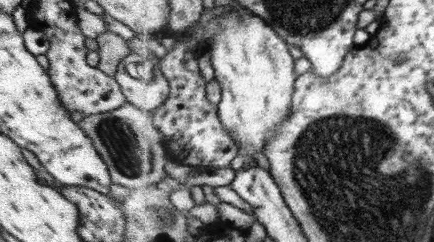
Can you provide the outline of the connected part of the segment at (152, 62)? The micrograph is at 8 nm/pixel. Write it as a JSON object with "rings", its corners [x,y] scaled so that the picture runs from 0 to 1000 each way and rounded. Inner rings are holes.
{"rings":[[[371,198],[350,223],[290,227],[265,289],[288,421],[327,459],[364,455],[392,397],[394,355],[371,293]]]}

